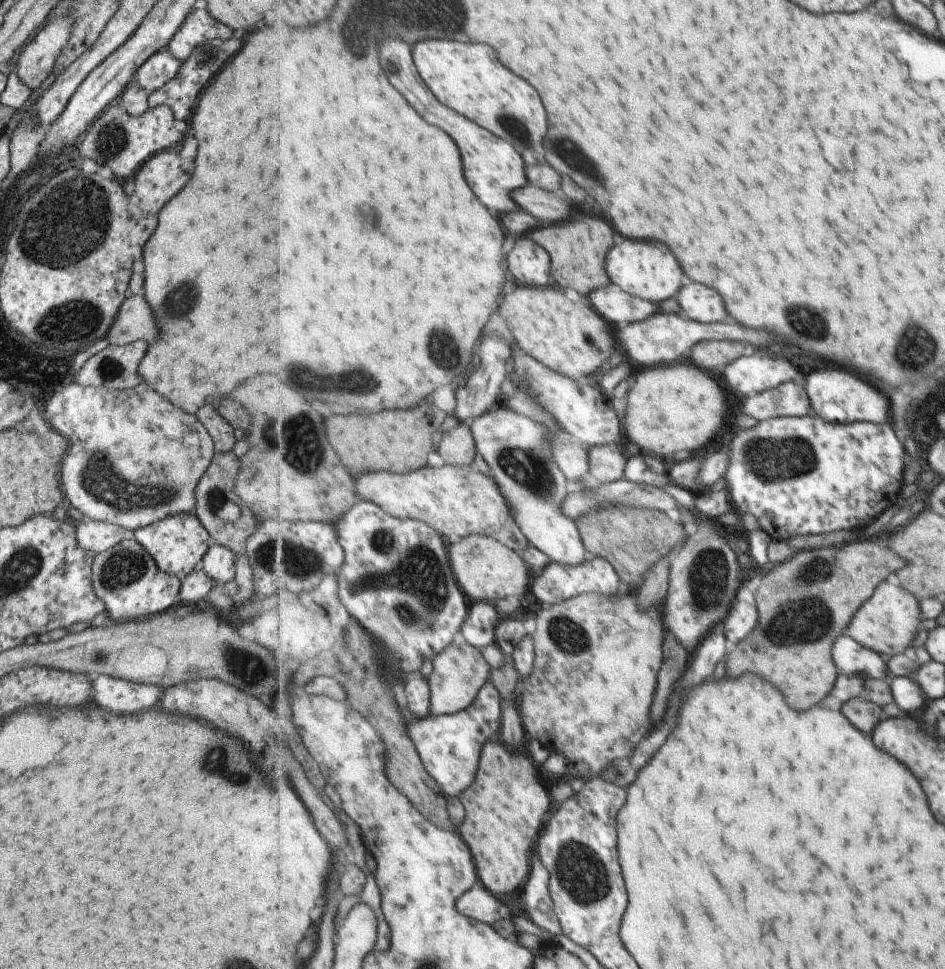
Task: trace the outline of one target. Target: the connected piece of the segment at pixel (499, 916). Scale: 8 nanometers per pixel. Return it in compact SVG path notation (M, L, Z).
M481 880L458 900L458 909L475 920L495 924L497 920L509 920L513 915L507 902L492 893Z

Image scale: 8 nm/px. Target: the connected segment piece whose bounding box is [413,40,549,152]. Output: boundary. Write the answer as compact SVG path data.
M431 40L431 42L425 41L423 44L417 44L417 48L413 47L413 54L422 77L441 103L473 119L493 134L507 139L513 146L516 146L519 152L532 150L531 148L535 148L537 144L543 146L549 124L547 124L547 112L545 112L539 92L525 78L517 76L515 72L509 72L509 68L499 62L491 46L475 44L475 42Z

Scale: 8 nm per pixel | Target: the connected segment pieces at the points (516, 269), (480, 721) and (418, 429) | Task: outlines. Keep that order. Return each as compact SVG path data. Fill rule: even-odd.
M525 234L511 240L507 264L515 284L530 287L549 285L552 258L531 235Z
M491 679L479 689L475 700L463 710L446 715L414 717L407 712L408 734L418 747L423 764L438 782L439 793L447 797L460 794L474 782L479 770L482 750L489 738L502 732L502 696Z
M425 403L409 410L383 410L379 414L355 414L351 418L347 416L335 416L327 420L327 436L331 446L339 452L341 460L345 462L347 468L355 472L365 472L365 470L389 470L397 474L408 473L427 466L429 454L439 449L439 430L447 418L445 411L435 407L435 404Z

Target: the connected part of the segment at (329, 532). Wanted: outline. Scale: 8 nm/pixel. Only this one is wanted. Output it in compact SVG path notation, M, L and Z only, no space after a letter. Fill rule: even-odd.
M260 522L246 540L247 564L251 569L254 595L275 594L276 590L290 590L303 594L315 590L329 573L338 574L345 560L342 543L334 523L323 522Z

